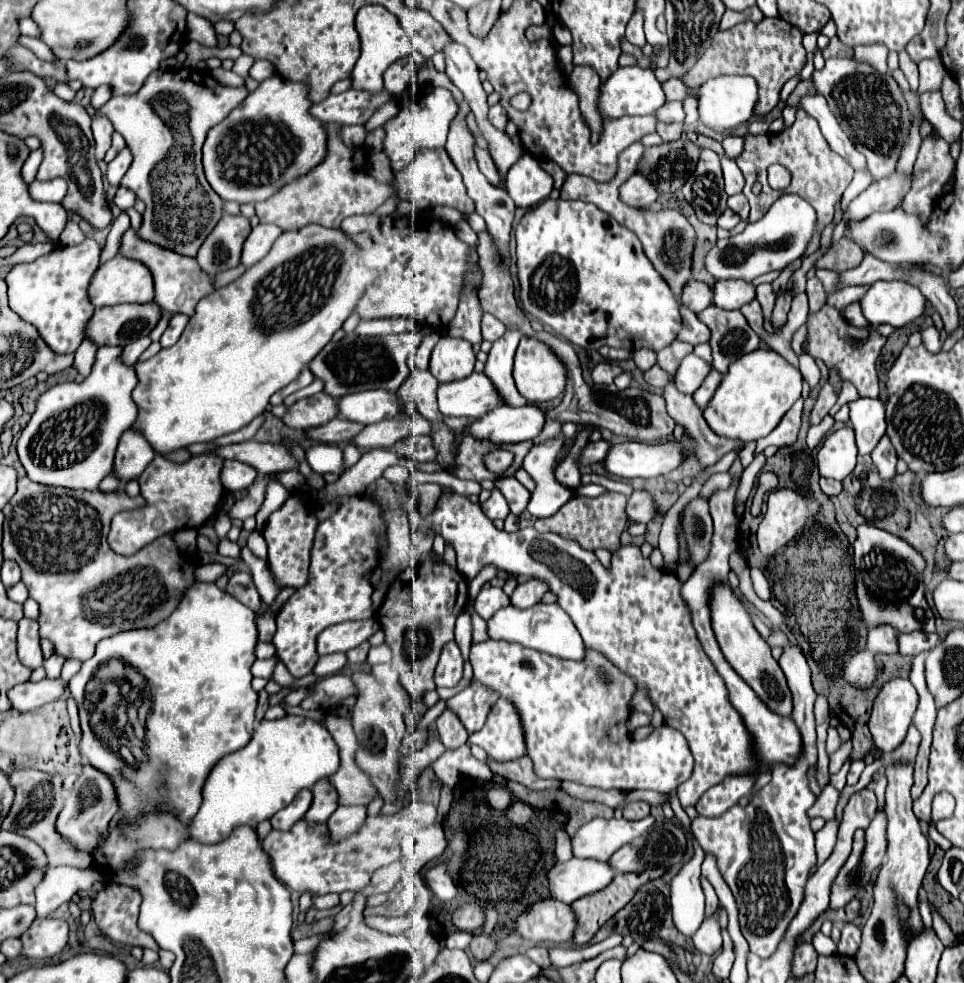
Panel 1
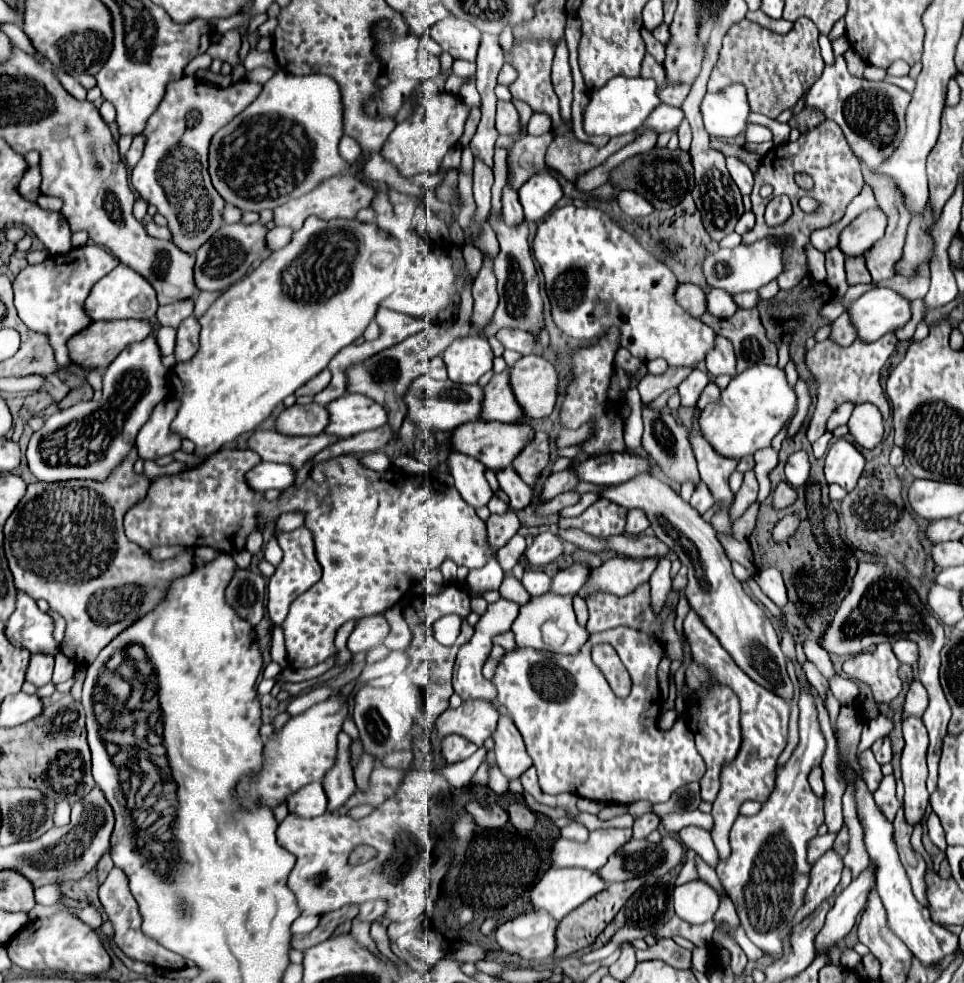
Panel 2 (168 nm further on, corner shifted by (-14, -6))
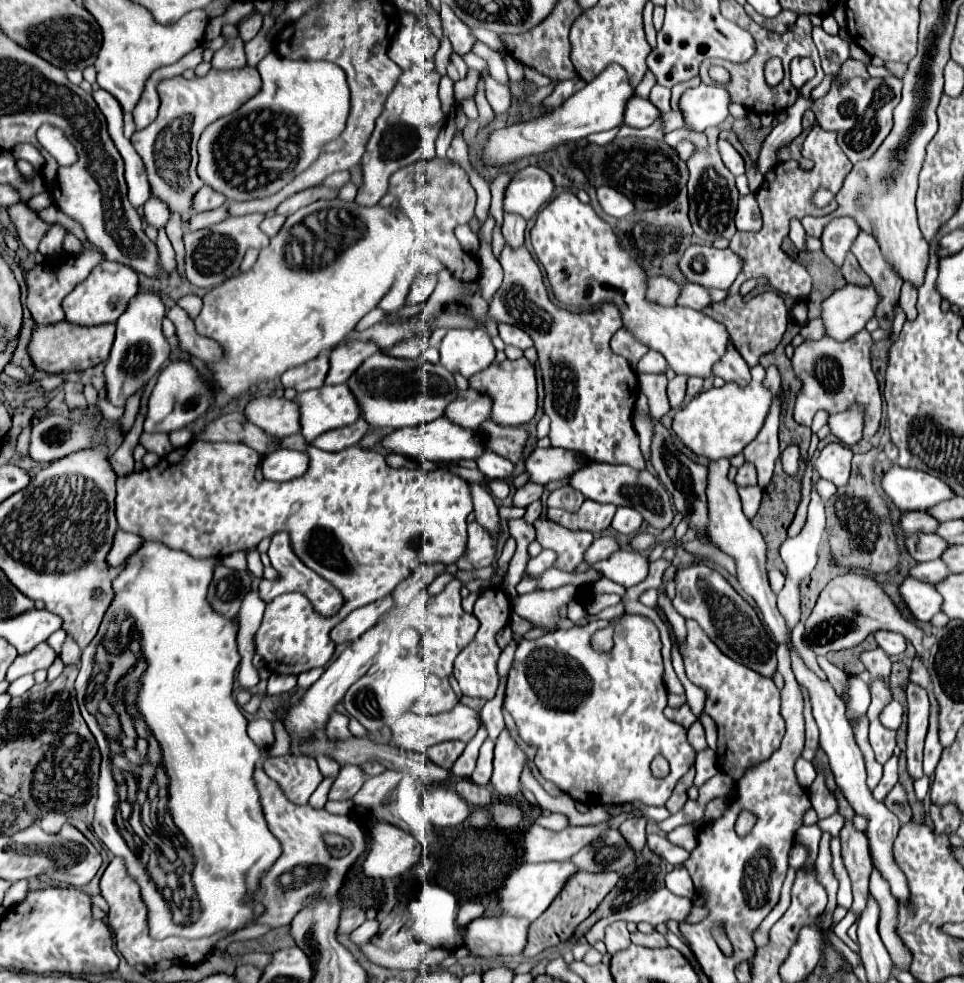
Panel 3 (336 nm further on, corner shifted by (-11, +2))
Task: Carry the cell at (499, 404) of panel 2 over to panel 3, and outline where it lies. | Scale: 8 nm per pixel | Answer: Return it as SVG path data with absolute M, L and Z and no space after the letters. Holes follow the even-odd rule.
M466 389L460 391L460 397L456 397L456 401L448 407L446 417L466 429L478 429L482 423L490 421L490 413L492 399L476 389Z

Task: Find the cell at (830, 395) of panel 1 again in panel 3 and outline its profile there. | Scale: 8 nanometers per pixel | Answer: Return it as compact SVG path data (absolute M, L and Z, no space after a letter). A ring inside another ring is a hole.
M864 329L856 337L852 337L852 341L840 343L832 337L824 337L820 341L804 341L802 345L796 347L792 357L792 367L798 379L802 379L802 391L798 393L796 407L794 407L796 423L810 427L816 411L826 409L828 413L840 413L850 403L858 401L868 409L868 423L866 423L864 437L870 439L878 431L882 397L870 361L872 343L874 343L872 335Z

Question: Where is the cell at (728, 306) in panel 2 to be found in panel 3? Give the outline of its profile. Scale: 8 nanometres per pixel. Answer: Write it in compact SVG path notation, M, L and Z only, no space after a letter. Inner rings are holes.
M686 283L682 285L682 293L680 293L680 301L678 305L684 305L684 307L692 307L696 311L702 311L704 307L708 307L712 303L710 299L710 291L702 285L696 285L696 283Z

